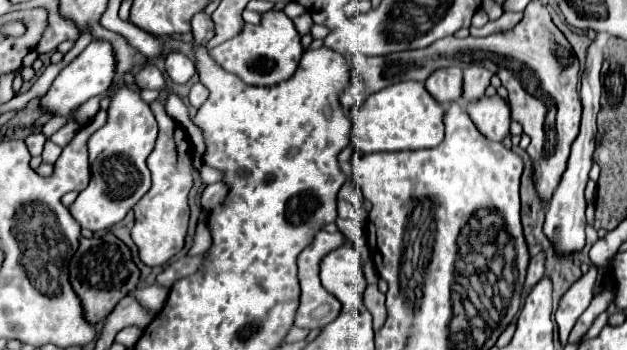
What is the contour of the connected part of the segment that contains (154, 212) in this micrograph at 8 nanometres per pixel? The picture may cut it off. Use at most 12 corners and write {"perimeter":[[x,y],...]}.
{"perimeter":[[159,123],[147,159],[151,189],[135,211],[131,239],[149,267],[185,247],[191,151],[177,153],[175,123]]}

